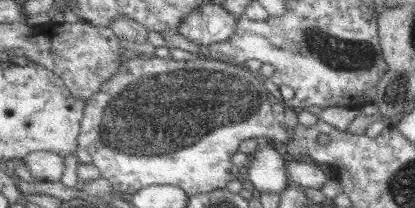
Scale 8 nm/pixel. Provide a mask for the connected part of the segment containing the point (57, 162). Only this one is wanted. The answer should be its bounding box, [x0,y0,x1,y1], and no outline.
[23,150,67,185]

